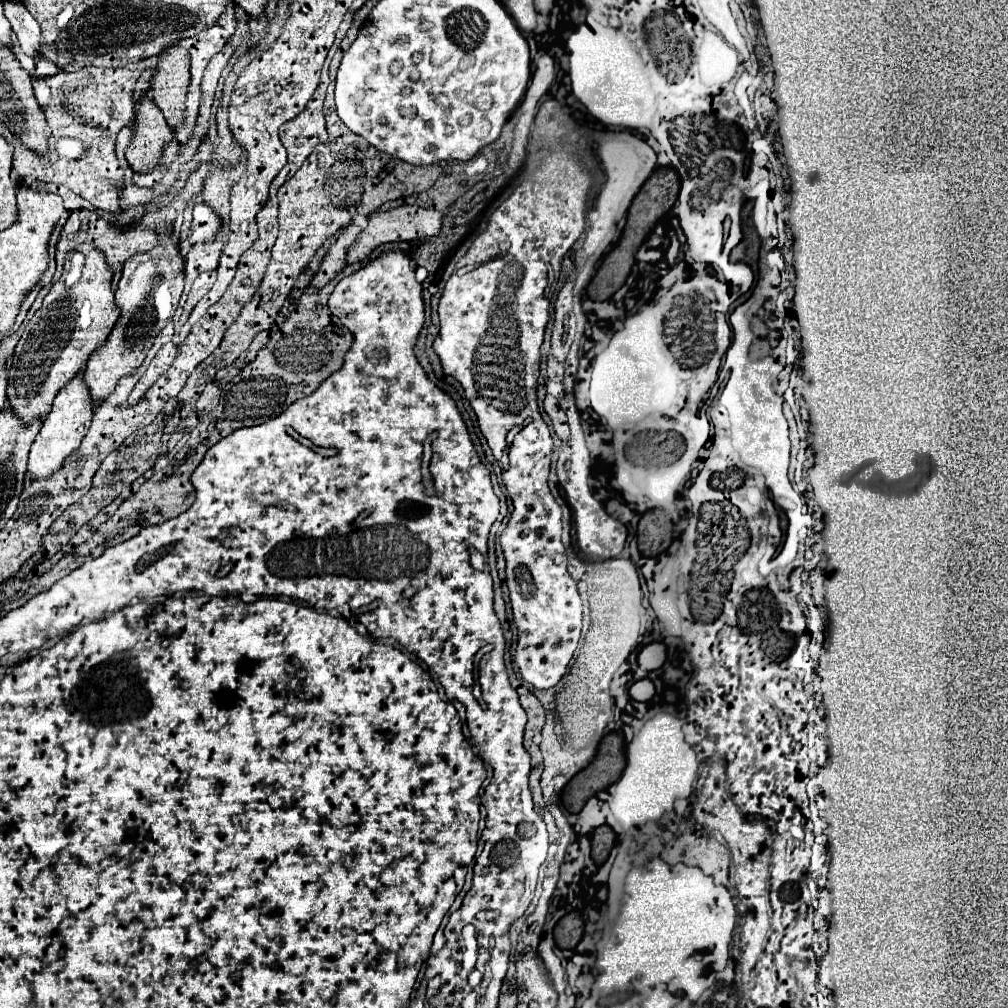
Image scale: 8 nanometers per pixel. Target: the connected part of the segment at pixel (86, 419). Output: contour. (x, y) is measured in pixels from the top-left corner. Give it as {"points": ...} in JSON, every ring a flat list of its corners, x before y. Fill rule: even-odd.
{"points":[[81,373,75,375,75,379,71,379,71,383,67,383,55,397,53,401,53,409,51,413,45,417,43,427,35,439,35,443,31,445,31,453,29,453,29,479,39,479,39,477,49,477,51,473,55,473,61,463,79,447,79,443,83,441,85,433,91,427,91,419,93,419,93,399,89,395,89,387,85,387,85,379,81,379]]}

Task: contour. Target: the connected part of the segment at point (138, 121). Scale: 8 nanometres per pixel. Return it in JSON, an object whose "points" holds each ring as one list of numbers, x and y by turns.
{"points":[[147,95,137,105,135,119,131,123,133,139,125,149,125,157,135,171,149,171,157,165,161,149,171,141,173,131,165,123,159,107]]}

